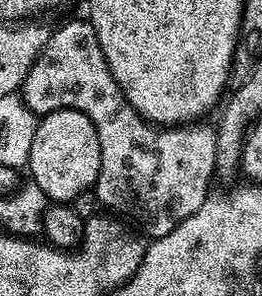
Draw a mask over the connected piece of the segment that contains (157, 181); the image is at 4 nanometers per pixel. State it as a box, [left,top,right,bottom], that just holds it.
[19,17,217,239]

